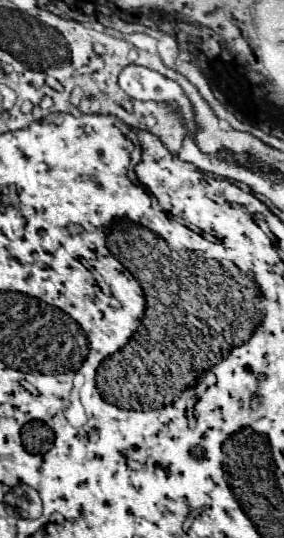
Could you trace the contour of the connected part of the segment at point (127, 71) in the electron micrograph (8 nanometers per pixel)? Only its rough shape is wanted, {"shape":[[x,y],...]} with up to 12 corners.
{"shape":[[126,65],[120,87],[140,101],[174,101],[188,129],[192,105],[178,83],[164,75]]}

